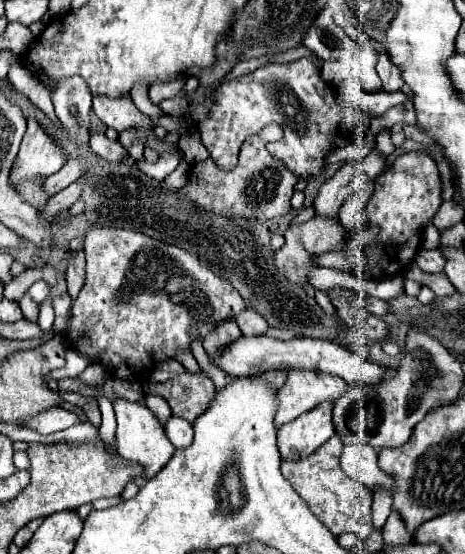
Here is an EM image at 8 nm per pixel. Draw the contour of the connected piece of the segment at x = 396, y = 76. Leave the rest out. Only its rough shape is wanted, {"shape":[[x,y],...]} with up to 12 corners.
{"shape":[[375,39],[377,73],[383,91],[399,91],[405,85],[401,69],[387,49]]}

